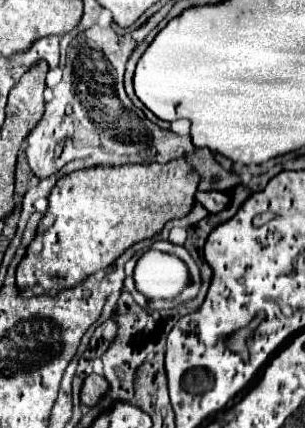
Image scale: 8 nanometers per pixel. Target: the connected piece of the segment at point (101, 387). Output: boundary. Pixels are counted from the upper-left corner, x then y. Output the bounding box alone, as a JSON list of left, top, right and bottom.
[80,374,108,406]

